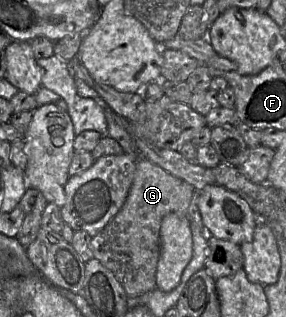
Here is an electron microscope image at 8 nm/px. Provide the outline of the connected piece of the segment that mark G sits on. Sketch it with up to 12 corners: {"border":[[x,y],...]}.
{"border":[[138,158],[122,208],[91,238],[128,297],[157,288],[162,220],[193,186]]}

